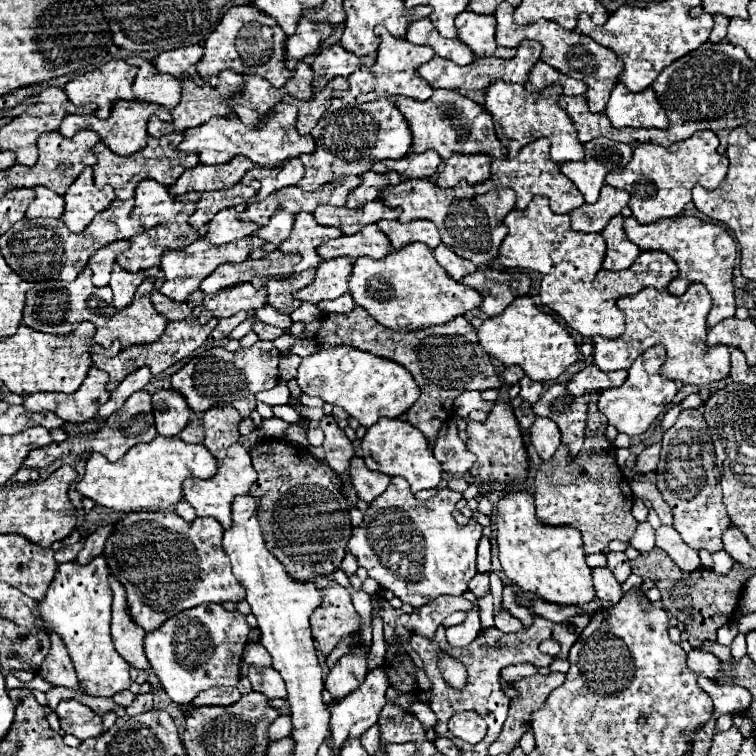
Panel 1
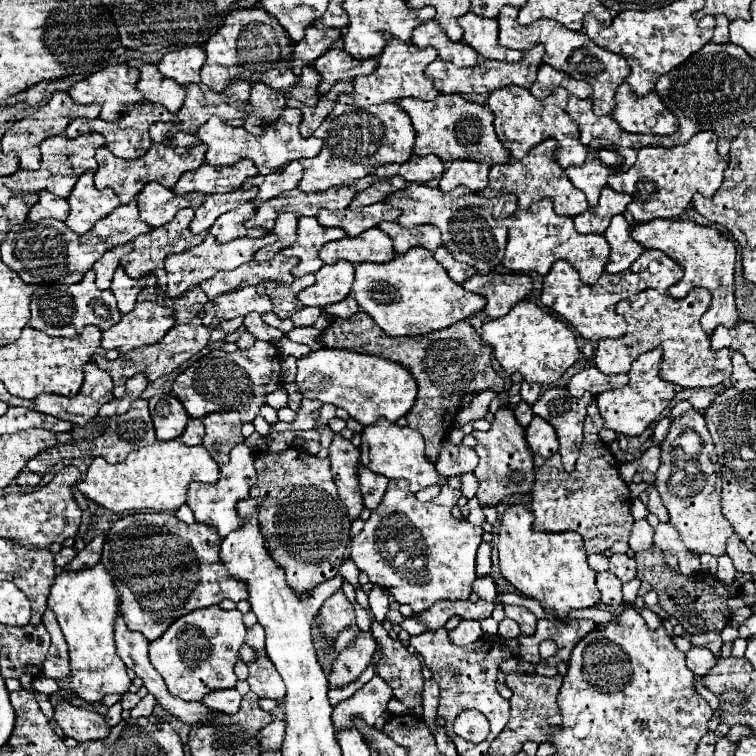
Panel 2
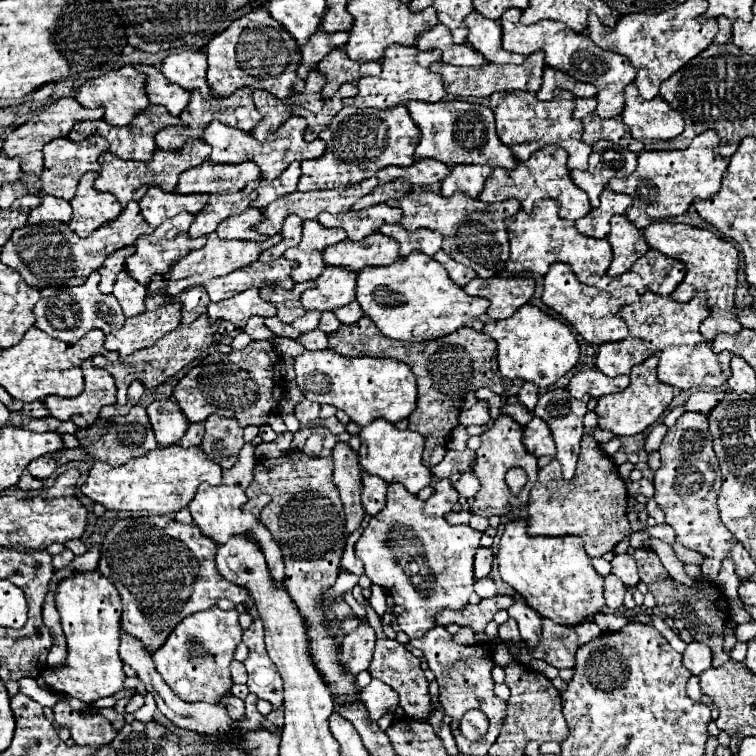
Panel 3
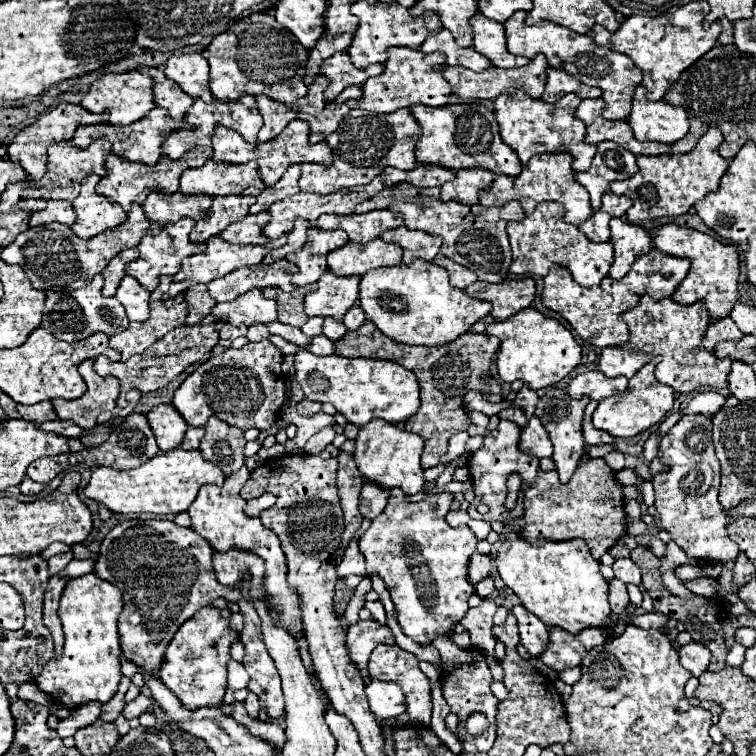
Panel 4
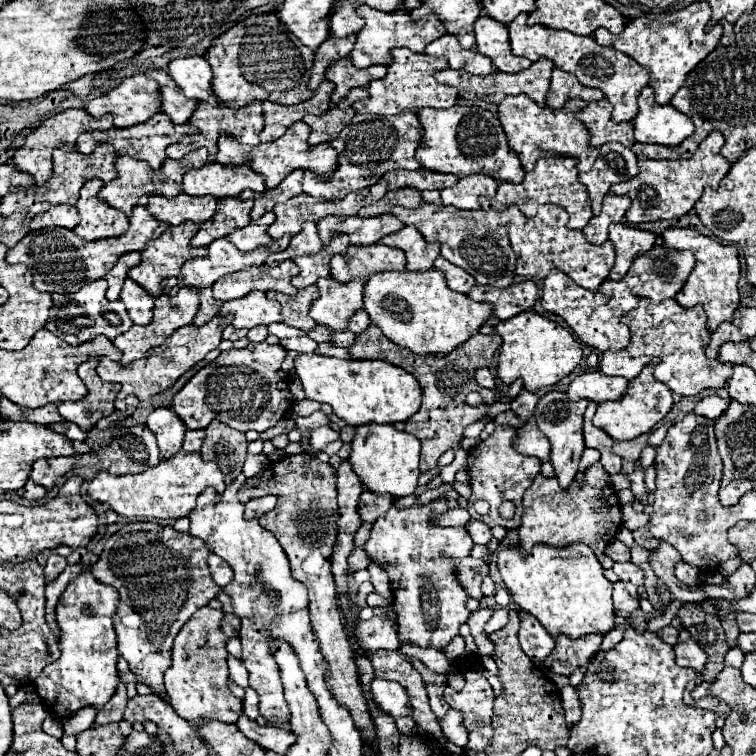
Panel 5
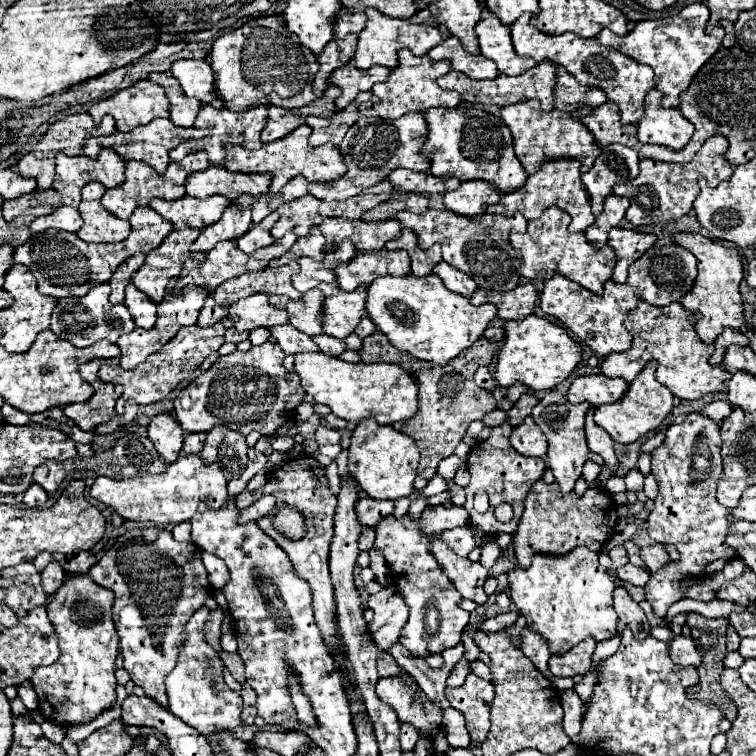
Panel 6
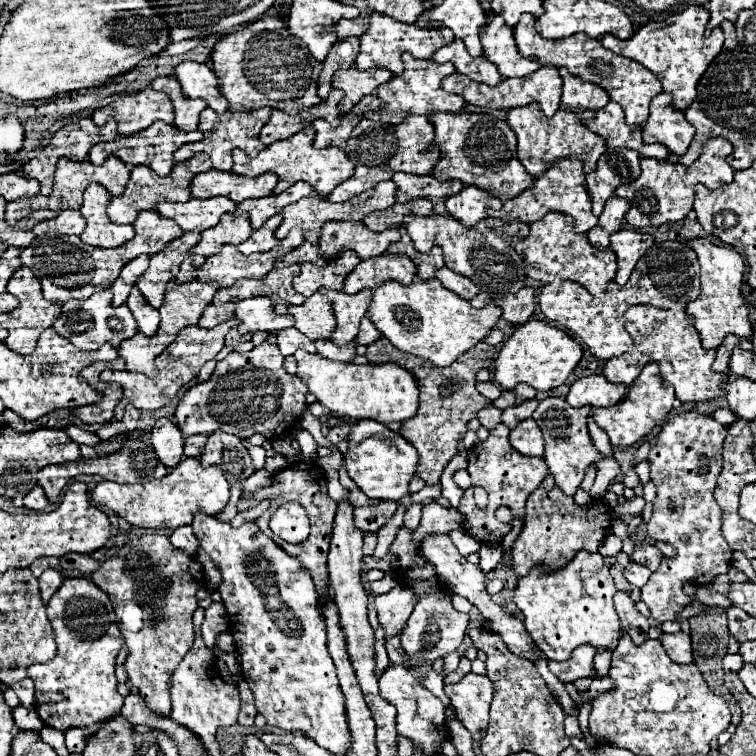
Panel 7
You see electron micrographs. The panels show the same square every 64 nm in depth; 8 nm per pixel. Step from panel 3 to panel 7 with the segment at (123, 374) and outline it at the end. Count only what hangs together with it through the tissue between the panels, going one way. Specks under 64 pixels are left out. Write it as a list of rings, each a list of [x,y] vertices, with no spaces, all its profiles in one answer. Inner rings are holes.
[[[232,318],[228,322],[222,322],[222,324],[218,324],[216,328],[210,328],[210,330],[208,328],[200,328],[200,326],[188,326],[188,328],[180,330],[176,340],[160,356],[156,356],[156,372],[150,374],[150,376],[148,374],[140,374],[140,372],[130,374],[126,370],[122,370],[122,372],[120,370],[104,370],[100,374],[100,378],[104,382],[118,382],[124,388],[124,396],[122,396],[122,400],[116,406],[114,418],[122,418],[124,416],[124,406],[128,402],[134,404],[140,410],[156,410],[156,408],[166,406],[186,382],[190,382],[192,378],[198,376],[202,364],[208,362],[210,358],[214,358],[222,350],[224,336],[234,326],[236,326],[236,318]]]

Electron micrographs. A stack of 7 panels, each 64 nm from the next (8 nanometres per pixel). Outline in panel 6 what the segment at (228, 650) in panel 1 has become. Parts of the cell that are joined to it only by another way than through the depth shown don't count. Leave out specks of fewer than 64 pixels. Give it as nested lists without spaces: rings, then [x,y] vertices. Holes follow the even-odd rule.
[[[198,608],[194,616],[188,620],[184,630],[184,642],[178,652],[178,662],[174,670],[166,676],[166,692],[168,692],[168,708],[174,716],[182,718],[188,726],[196,728],[200,734],[208,736],[216,728],[238,728],[242,724],[242,698],[234,690],[230,690],[224,682],[224,662],[206,638],[204,624],[208,622],[210,610]]]

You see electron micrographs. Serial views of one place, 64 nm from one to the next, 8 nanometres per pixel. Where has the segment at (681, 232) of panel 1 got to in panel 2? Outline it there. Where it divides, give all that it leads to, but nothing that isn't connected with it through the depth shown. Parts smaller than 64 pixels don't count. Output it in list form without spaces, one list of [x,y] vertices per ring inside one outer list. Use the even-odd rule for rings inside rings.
[[[658,218],[658,220],[646,222],[646,224],[632,224],[630,236],[644,248],[662,250],[666,256],[670,256],[672,260],[676,260],[682,266],[684,276],[680,282],[676,282],[676,286],[672,286],[668,290],[670,296],[684,298],[696,286],[702,286],[712,294],[708,314],[704,316],[704,322],[702,322],[702,328],[708,334],[712,334],[718,324],[732,326],[738,322],[733,282],[736,244],[730,238],[726,238],[722,232],[718,232],[712,226],[702,226],[692,220],[668,220],[668,218],[666,220]]]

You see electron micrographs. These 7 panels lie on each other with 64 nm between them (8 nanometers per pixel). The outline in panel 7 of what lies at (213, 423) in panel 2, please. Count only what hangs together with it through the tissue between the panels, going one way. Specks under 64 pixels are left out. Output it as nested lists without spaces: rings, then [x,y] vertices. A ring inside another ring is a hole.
[[[212,432],[208,436],[208,442],[204,446],[204,452],[200,454],[202,466],[220,466],[224,472],[242,472],[246,470],[246,476],[254,472],[250,454],[242,440],[234,434],[226,432]]]

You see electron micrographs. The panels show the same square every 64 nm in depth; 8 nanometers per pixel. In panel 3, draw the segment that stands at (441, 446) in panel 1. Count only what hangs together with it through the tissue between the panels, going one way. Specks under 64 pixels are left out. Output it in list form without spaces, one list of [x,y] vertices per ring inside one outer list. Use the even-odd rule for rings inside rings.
[[[446,448],[444,460],[442,460],[440,464],[436,464],[436,466],[432,468],[432,472],[434,472],[434,476],[438,476],[438,478],[450,478],[452,474],[470,472],[474,460],[476,460],[476,454],[474,454],[474,450],[470,450],[470,448],[466,448],[466,450],[462,450],[462,452]]]

